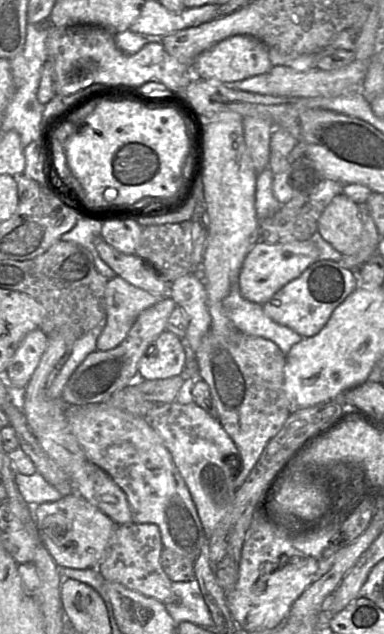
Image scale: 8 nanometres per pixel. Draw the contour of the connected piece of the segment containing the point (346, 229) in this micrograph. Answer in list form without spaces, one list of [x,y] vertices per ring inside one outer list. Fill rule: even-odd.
[[[342,193],[335,196],[322,211],[317,231],[342,255],[356,253],[361,248],[363,235],[358,205]]]

